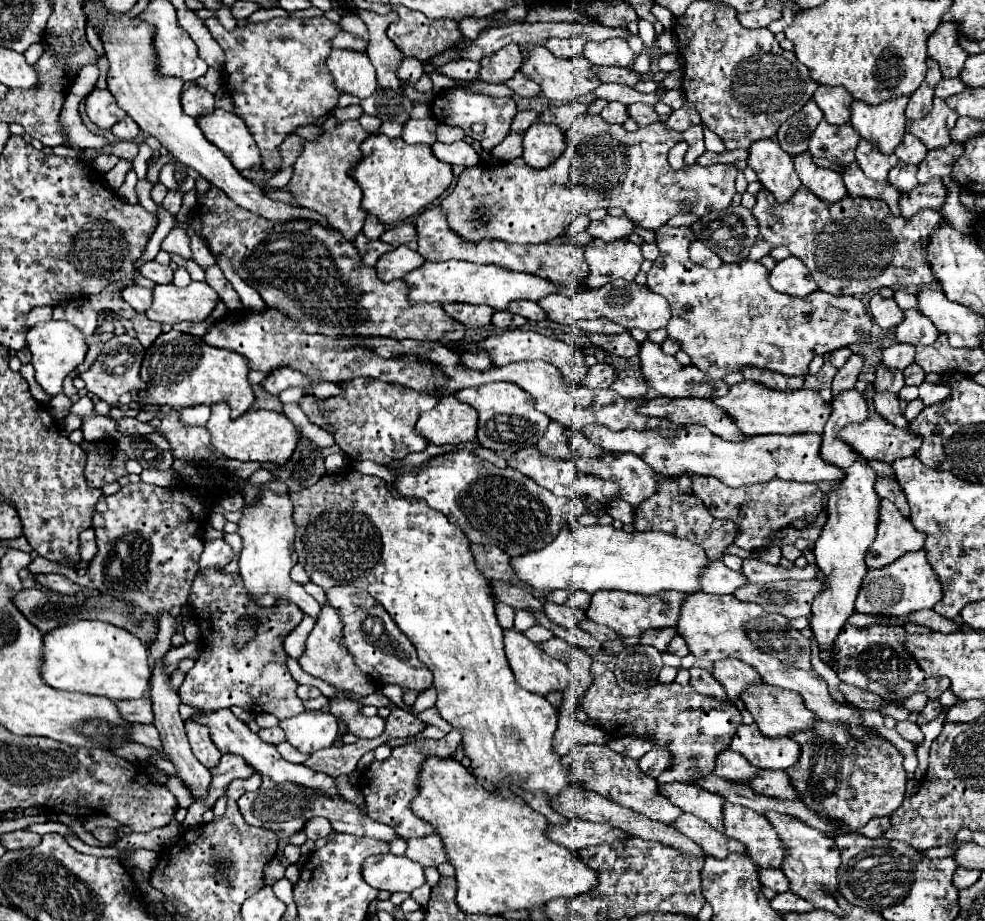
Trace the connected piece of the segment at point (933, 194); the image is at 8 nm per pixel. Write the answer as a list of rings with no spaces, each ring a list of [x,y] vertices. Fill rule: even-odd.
[[[932,177],[926,185],[916,185],[900,195],[900,213],[910,219],[918,209],[940,209],[946,199],[946,187],[940,177]]]

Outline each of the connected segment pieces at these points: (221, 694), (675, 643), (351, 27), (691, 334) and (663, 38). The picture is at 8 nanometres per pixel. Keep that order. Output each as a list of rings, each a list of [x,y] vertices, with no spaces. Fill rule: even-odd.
[[[218,567],[200,569],[196,573],[188,605],[192,609],[194,623],[200,627],[198,643],[202,653],[194,667],[186,673],[186,679],[178,691],[182,703],[202,711],[216,711],[222,707],[226,709],[238,705],[250,709],[254,715],[272,713],[278,719],[286,719],[304,711],[304,705],[296,694],[298,683],[288,673],[288,655],[282,647],[286,635],[290,635],[304,617],[298,605],[282,599],[274,607],[262,607],[248,597],[240,573],[224,573],[224,569]],[[242,615],[254,615],[258,619],[258,633],[254,641],[236,651],[234,633],[236,621]]]
[[[676,635],[676,637],[670,641],[668,651],[670,651],[670,653],[674,653],[674,655],[678,655],[678,657],[684,657],[684,655],[688,655],[688,653],[690,653],[690,649],[688,649],[686,641],[684,641],[680,635]]]
[[[346,13],[346,15],[342,15],[340,27],[342,27],[344,31],[350,31],[352,35],[360,35],[360,37],[368,39],[368,29],[366,29],[364,21],[362,21],[356,13]]]
[[[662,225],[660,229],[656,229],[656,245],[660,247],[660,255],[658,255],[658,259],[654,261],[652,269],[648,271],[648,281],[646,281],[646,285],[648,285],[654,293],[660,293],[662,297],[666,297],[668,303],[670,303],[672,319],[670,319],[670,323],[666,325],[668,337],[674,339],[674,341],[678,341],[678,343],[682,345],[682,351],[686,351],[686,353],[692,357],[692,363],[694,363],[700,371],[704,371],[708,377],[712,377],[712,379],[722,379],[722,377],[726,377],[728,373],[738,371],[742,365],[758,365],[758,367],[764,367],[764,369],[774,369],[774,371],[778,371],[778,373],[782,373],[782,375],[790,375],[790,377],[802,375],[802,377],[804,377],[804,375],[808,375],[808,365],[810,365],[810,361],[814,359],[814,355],[824,355],[824,353],[832,353],[832,351],[836,351],[836,349],[840,349],[840,347],[854,345],[856,341],[860,341],[862,337],[866,337],[866,335],[870,333],[870,329],[872,329],[872,319],[870,319],[870,315],[866,313],[864,303],[862,303],[860,299],[856,299],[856,297],[834,297],[834,295],[824,293],[824,291],[820,291],[820,289],[814,291],[814,293],[810,293],[808,297],[790,297],[790,295],[778,293],[778,291],[774,291],[774,289],[770,287],[768,269],[766,269],[760,261],[750,261],[750,259],[742,259],[742,261],[738,261],[738,263],[722,263],[722,267],[718,267],[716,271],[704,269],[704,267],[700,267],[700,265],[690,263],[690,257],[688,257],[688,243],[690,243],[692,239],[694,239],[694,237],[692,237],[692,233],[690,233],[688,227],[670,227],[670,225]]]
[[[664,29],[664,33],[662,35],[658,35],[658,39],[656,39],[656,45],[658,45],[658,49],[662,49],[664,53],[672,53],[672,51],[676,51],[676,37],[674,37],[674,31],[666,31]]]

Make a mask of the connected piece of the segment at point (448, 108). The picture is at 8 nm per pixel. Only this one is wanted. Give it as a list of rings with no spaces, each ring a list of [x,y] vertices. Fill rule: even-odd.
[[[454,87],[454,89],[446,89],[438,95],[434,95],[434,99],[430,101],[430,115],[438,121],[438,123],[446,123],[446,125],[456,125],[462,127],[466,131],[466,135],[470,135],[474,141],[478,141],[482,145],[484,151],[490,151],[492,147],[496,147],[510,131],[512,119],[516,115],[516,103],[512,97],[488,97],[482,93],[472,93],[470,89],[462,89],[462,87]],[[474,123],[482,123],[486,127],[486,131],[482,135],[476,135],[470,127]]]

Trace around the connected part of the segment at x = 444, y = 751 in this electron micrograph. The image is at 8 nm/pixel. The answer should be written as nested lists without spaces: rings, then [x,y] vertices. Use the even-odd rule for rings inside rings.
[[[452,729],[444,739],[414,739],[406,745],[392,747],[392,755],[386,761],[372,761],[372,765],[360,775],[360,791],[366,799],[368,807],[368,817],[372,817],[378,823],[390,825],[402,839],[412,839],[412,837],[426,837],[434,833],[434,827],[428,825],[426,821],[418,819],[410,811],[410,801],[414,799],[416,793],[416,777],[418,777],[418,767],[426,759],[426,755],[438,755],[438,757],[452,757],[456,747],[462,741],[462,733]]]

